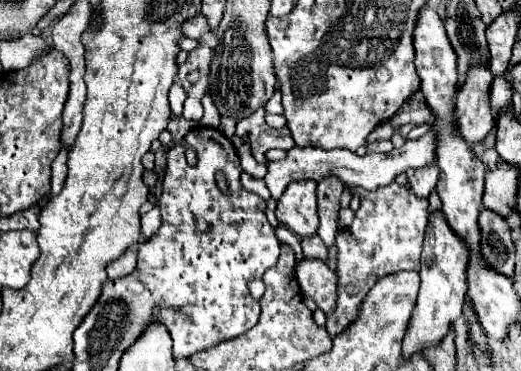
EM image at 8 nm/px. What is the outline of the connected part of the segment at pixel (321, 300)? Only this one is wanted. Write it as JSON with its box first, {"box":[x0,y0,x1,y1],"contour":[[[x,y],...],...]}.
{"box":[296,260,338,314],"contour":[[[302,260],[296,270],[296,280],[304,296],[310,296],[318,308],[330,314],[336,308],[338,276],[322,260]]]}

